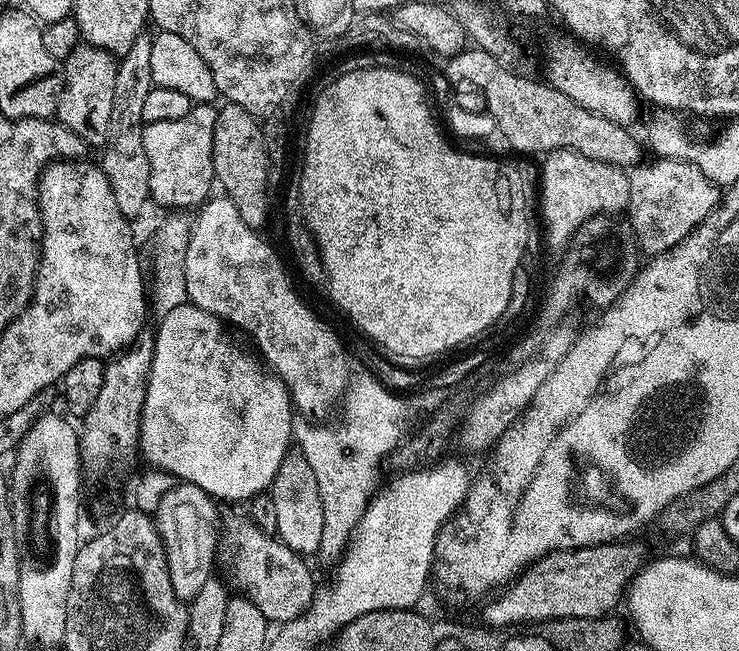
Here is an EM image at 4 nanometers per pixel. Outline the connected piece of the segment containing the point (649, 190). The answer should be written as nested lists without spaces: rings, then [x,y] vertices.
[[[653,158],[649,164],[641,162],[627,169],[627,174],[630,198],[626,219],[632,225],[639,251],[649,257],[678,246],[720,203],[722,192],[717,184],[685,160]]]

